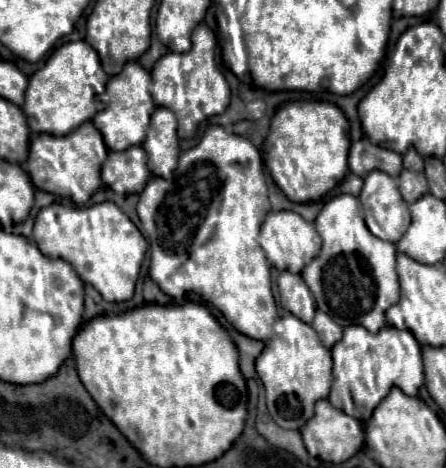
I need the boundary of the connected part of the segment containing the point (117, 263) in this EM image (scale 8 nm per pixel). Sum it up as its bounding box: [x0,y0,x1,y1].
[33,201,147,303]

